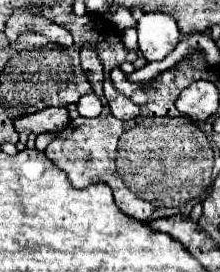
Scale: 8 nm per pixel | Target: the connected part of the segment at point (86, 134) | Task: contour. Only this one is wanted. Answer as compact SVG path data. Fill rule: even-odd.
M86 44L80 52L80 64L84 74L88 76L96 96L100 98L103 103L102 114L96 118L76 118L70 120L70 124L56 134L56 138L48 144L46 148L46 156L62 170L68 174L68 180L74 188L86 188L88 184L96 184L96 182L104 182L112 188L114 192L114 200L118 204L120 210L124 210L128 216L136 218L136 220L152 220L158 216L158 210L154 210L154 204L140 200L132 188L128 188L128 184L124 184L124 180L120 180L118 168L116 168L116 152L118 152L118 136L122 132L126 132L126 122L116 120L112 116L112 112L108 112L108 104L104 94L102 94L102 64L94 52L94 48L90 44ZM144 216L144 218L142 218Z

